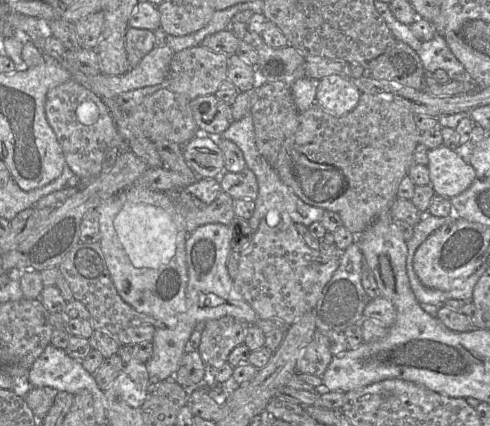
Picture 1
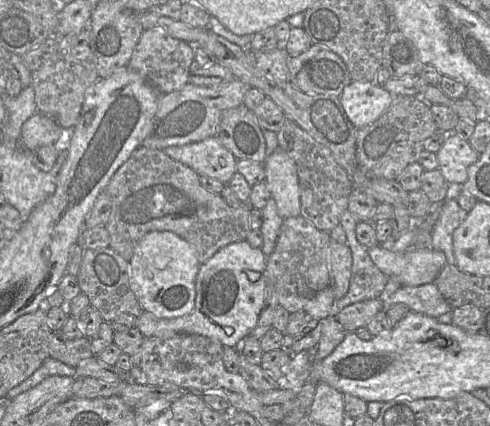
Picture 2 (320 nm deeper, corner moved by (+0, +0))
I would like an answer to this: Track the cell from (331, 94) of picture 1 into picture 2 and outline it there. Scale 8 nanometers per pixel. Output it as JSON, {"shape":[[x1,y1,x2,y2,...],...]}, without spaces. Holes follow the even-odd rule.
{"shape":[[353,80,343,89,339,98,350,121,361,128,377,120,396,96,376,82]]}

